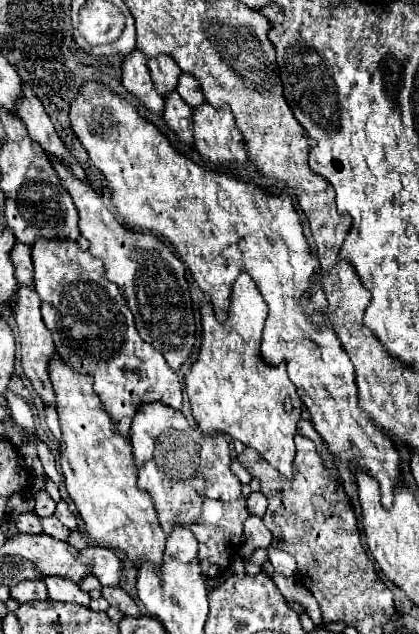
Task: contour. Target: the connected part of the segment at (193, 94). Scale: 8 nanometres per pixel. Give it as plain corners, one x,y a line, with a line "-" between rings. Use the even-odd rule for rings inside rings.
181,74
179,84
177,84
177,92
179,92
179,96
181,96
191,108
199,108
201,104
205,104
201,86
199,86
199,82
197,82
191,74

